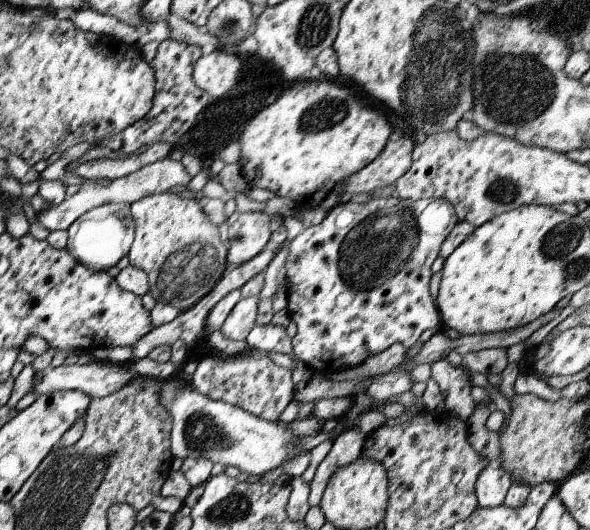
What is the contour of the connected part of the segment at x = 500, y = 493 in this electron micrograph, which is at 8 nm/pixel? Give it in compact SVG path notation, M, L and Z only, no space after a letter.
M490 463L479 473L475 483L478 506L498 507L504 503L509 487L514 483L512 475L499 465Z

